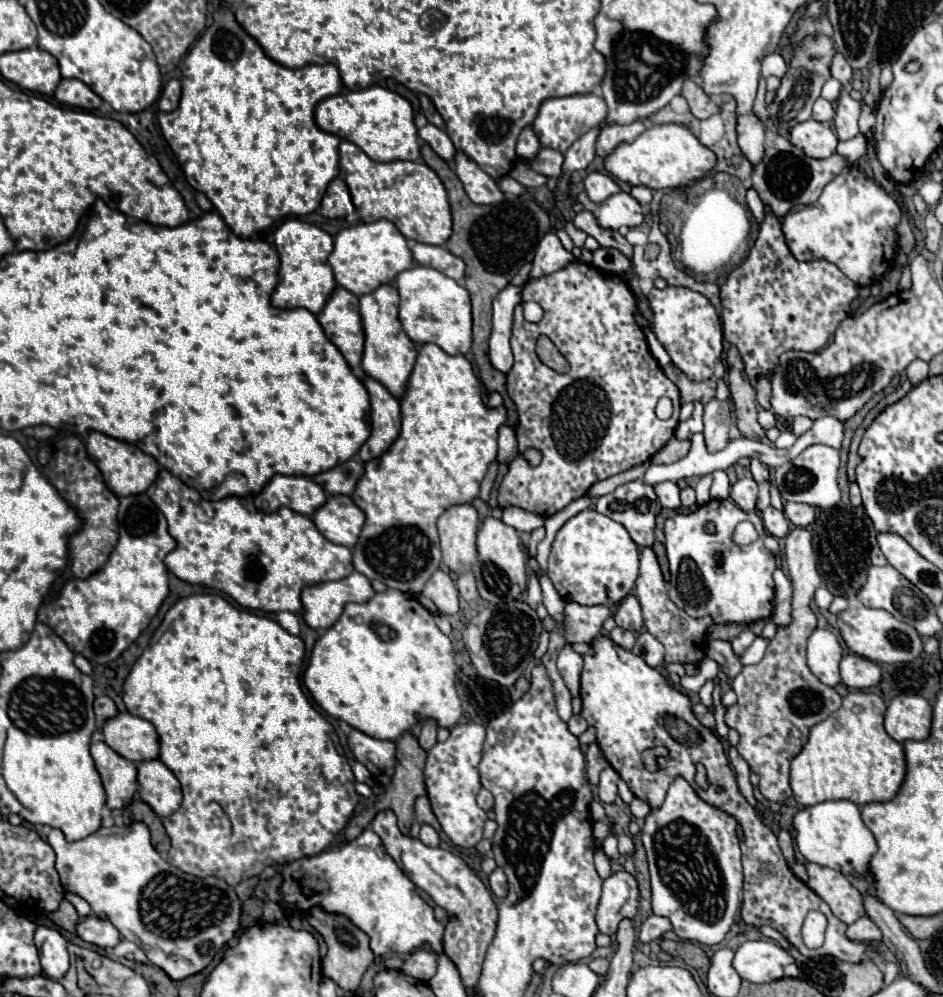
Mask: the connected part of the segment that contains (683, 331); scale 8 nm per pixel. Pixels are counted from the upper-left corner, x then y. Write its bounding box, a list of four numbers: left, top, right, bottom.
[648,287,722,381]

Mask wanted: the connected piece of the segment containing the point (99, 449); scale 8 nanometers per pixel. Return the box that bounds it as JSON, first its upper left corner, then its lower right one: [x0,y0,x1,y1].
[86,431,158,497]

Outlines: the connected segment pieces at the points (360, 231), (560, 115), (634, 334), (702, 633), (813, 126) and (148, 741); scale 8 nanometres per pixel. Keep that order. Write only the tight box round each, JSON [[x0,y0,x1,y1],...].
[[328,219,416,297],[532,93,606,153],[498,261,680,517],[634,547,712,665],[790,119,838,159],[102,713,160,763]]

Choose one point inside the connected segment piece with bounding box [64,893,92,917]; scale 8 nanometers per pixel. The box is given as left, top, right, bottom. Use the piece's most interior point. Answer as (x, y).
(82, 907)

